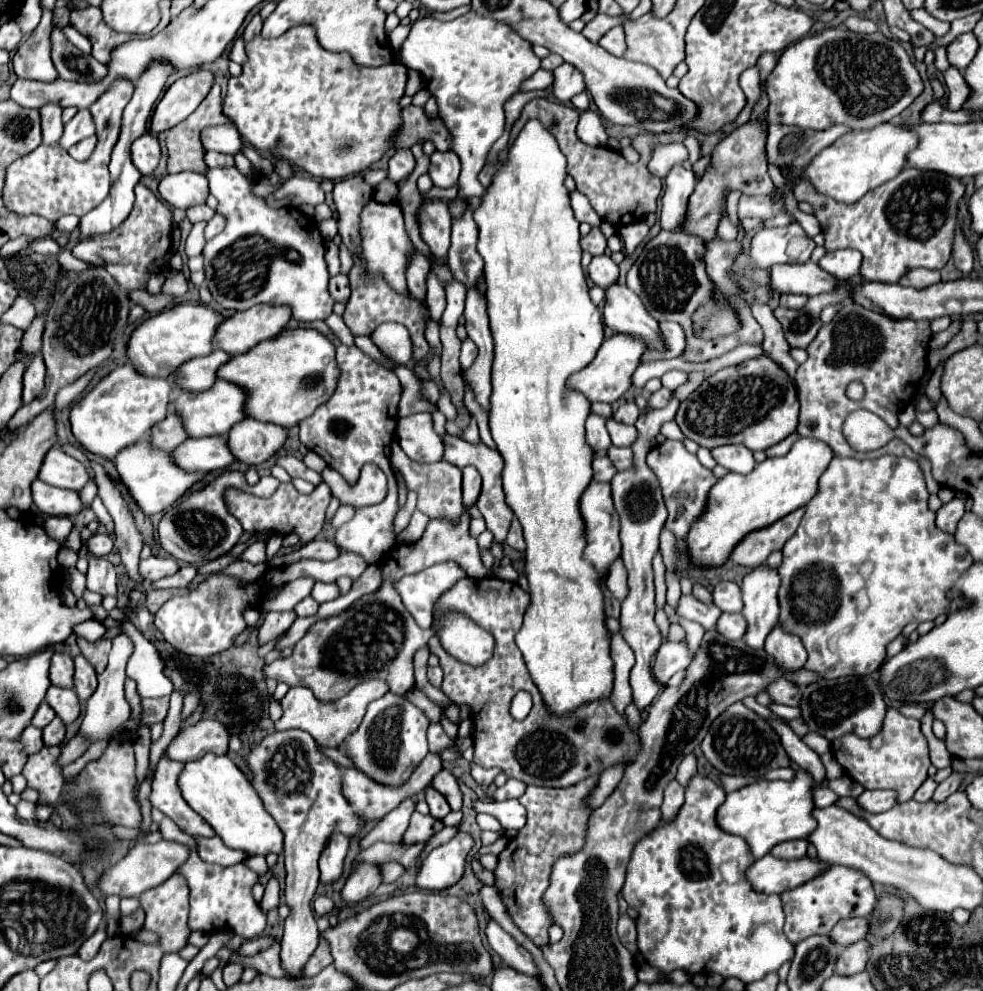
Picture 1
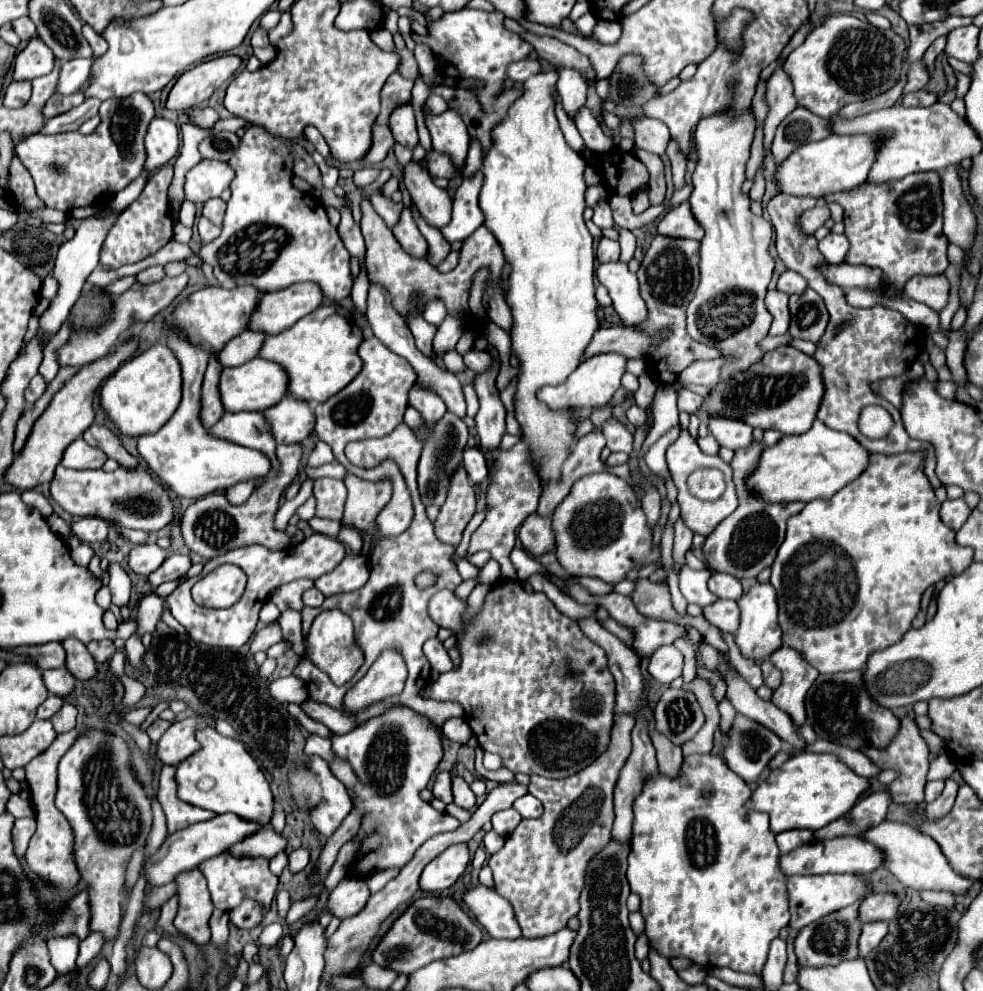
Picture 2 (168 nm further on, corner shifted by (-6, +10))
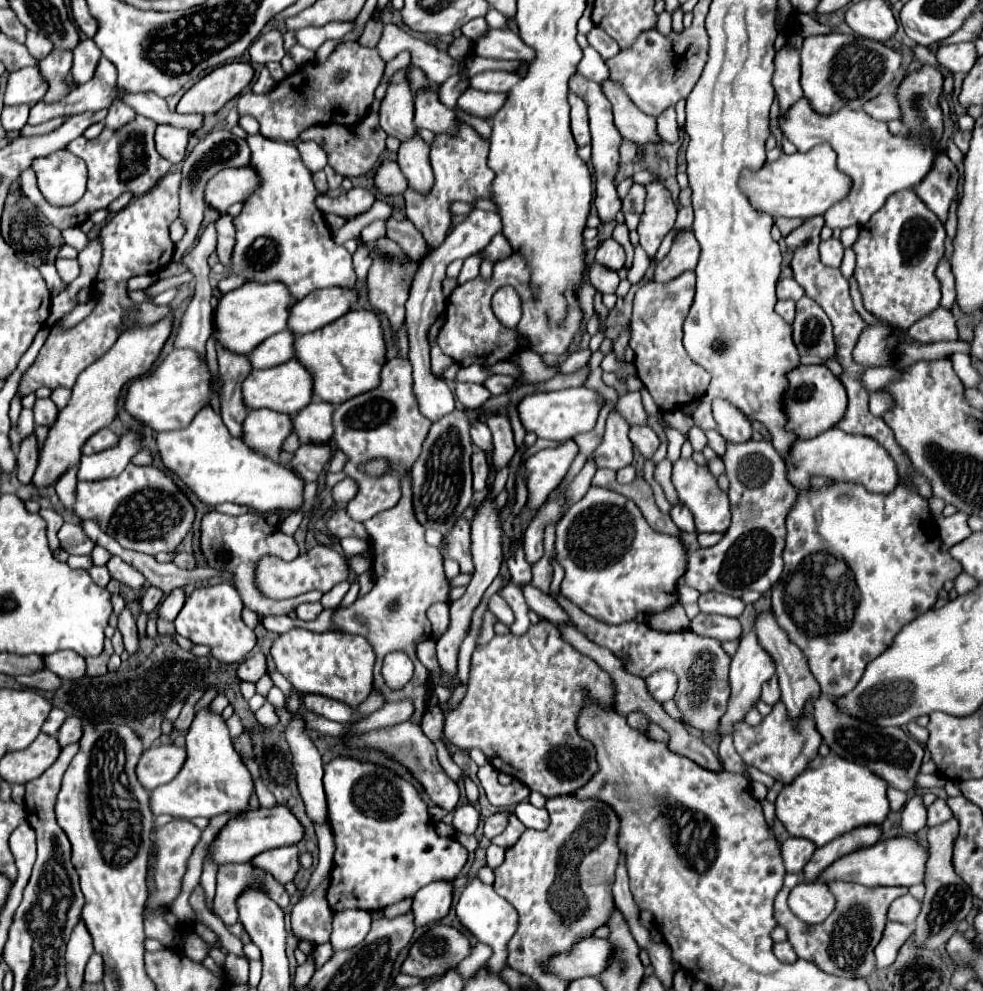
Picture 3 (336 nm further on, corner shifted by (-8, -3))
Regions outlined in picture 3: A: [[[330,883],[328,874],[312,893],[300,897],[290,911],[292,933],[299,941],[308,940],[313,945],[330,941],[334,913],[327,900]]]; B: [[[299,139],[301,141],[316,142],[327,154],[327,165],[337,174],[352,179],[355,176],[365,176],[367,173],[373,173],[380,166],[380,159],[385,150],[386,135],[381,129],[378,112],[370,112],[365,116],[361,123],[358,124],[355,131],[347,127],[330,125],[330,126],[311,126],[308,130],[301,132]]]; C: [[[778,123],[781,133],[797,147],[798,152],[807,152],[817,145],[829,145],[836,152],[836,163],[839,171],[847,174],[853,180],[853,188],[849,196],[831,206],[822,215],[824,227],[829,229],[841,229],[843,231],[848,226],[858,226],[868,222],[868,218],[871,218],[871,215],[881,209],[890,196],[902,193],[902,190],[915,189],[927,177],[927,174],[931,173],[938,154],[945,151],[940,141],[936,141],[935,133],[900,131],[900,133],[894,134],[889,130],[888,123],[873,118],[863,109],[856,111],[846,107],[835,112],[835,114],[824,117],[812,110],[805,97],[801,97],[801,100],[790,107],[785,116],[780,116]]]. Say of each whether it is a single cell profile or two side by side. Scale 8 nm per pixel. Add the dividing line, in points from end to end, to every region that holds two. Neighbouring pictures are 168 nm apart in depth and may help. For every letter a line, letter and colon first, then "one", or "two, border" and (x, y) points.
A: one
B: one
C: one

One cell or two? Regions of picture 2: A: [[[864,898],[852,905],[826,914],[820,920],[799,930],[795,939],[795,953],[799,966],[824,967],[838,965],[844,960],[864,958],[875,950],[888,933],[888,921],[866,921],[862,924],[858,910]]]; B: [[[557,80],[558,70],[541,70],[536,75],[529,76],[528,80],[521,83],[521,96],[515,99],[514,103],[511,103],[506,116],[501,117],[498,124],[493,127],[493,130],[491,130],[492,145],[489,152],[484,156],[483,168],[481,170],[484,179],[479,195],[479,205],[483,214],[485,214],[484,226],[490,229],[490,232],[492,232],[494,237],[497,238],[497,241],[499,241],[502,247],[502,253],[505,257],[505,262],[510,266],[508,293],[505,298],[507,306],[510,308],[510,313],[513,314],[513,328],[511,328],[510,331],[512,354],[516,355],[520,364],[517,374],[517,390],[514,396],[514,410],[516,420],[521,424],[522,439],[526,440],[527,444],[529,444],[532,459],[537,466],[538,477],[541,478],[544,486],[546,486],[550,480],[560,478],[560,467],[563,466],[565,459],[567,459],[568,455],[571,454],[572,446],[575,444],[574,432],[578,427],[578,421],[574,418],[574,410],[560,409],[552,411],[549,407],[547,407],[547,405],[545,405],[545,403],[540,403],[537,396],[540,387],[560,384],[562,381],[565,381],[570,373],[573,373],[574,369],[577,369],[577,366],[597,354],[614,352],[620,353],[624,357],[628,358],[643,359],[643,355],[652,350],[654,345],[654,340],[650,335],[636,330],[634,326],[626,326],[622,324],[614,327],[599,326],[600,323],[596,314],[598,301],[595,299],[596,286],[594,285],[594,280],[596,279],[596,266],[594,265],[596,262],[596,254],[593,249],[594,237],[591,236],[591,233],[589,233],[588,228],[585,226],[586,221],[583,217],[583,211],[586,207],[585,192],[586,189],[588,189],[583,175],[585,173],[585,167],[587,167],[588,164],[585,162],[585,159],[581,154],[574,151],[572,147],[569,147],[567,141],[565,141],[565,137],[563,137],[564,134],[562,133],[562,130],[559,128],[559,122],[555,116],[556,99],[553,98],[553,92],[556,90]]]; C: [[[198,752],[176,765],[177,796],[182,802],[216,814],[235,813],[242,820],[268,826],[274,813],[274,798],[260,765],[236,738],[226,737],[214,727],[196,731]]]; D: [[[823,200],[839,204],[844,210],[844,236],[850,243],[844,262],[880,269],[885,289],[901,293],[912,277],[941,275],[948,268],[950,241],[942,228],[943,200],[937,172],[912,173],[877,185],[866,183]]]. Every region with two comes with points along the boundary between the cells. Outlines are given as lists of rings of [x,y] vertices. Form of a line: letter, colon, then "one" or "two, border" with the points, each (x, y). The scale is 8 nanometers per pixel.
A: two, border (862, 924), (857, 942), (860, 957)
B: two, border (600, 328), (592, 335), (586, 345), (581, 355), (582, 361)
C: one
D: one

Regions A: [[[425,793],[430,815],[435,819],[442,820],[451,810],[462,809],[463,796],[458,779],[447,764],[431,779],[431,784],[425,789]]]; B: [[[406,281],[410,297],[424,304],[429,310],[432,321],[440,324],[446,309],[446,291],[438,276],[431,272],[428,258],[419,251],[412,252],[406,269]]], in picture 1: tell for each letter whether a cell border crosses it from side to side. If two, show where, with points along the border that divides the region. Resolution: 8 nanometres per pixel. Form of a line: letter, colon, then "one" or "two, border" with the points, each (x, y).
A: two, border (430, 786), (443, 796), (451, 809)
B: two, border (430, 271), (426, 279), (425, 304)

